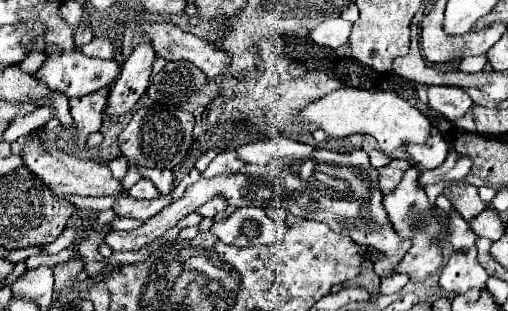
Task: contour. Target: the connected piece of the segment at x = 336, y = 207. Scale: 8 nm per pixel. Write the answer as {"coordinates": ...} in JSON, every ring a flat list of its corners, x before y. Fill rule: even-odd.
{"coordinates":[[314,149,310,157,274,159,266,165,248,165,238,175,218,175,214,179,202,177,188,189,184,199,168,205,138,229,112,231,104,239,104,243,112,251,138,251,150,241,162,237,170,227,174,227,180,219,196,211,214,195,224,195,226,201,234,207,262,207,262,209,284,207,286,211,302,219,314,219,326,223,332,231,348,235,358,245,374,247,380,253,380,257,374,261,374,271,380,279,394,275,396,265,412,247,410,239,402,239,392,229,388,213,384,211,382,205,384,195,382,189,378,187,378,169,370,165,370,157,362,149,348,155,334,153,330,149]]}

